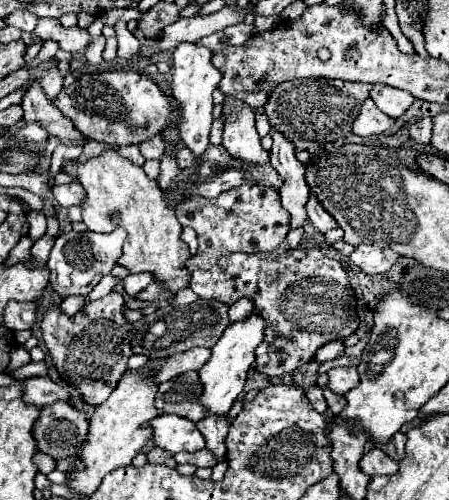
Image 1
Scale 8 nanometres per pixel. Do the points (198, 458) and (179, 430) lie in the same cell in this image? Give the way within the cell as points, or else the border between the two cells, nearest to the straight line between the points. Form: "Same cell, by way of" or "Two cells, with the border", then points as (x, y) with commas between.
Two cells, with the border (174, 457), (175, 454), (181, 453), (182, 451), (194, 452), (206, 447)

